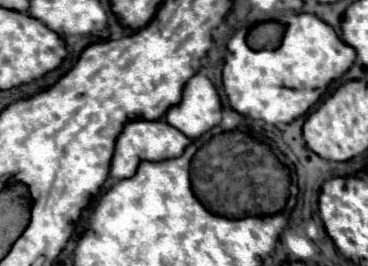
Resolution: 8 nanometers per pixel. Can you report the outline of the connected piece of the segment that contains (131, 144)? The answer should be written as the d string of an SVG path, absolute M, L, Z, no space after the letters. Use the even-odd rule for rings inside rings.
M131 120L127 122L123 133L117 139L115 155L111 159L111 177L127 179L127 177L135 175L137 165L141 161L165 161L171 157L179 157L189 143L191 143L191 139L187 139L181 131L175 131L175 127L171 127L163 121Z

